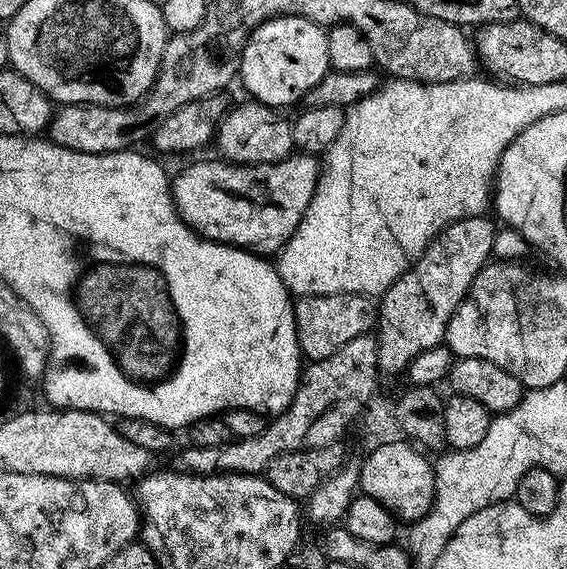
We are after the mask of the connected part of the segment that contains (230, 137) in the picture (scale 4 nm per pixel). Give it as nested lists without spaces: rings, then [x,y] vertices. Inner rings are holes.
[[[245,99],[242,105],[234,104],[224,119],[217,124],[215,146],[222,158],[235,165],[269,165],[281,161],[294,152],[293,127],[280,117],[276,108],[259,101]]]

